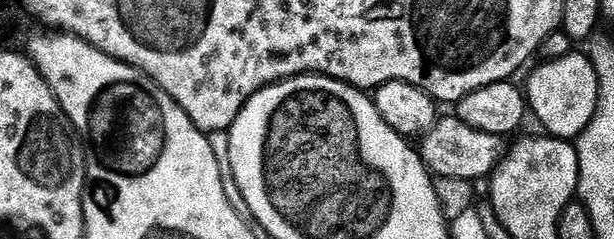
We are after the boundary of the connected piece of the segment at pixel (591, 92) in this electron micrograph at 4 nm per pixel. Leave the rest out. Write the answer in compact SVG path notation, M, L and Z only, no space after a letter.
M575 52L561 59L562 70L545 70L538 66L530 74L530 83L524 86L529 109L542 121L547 135L563 140L577 139L592 120L598 107L598 77L585 53Z

